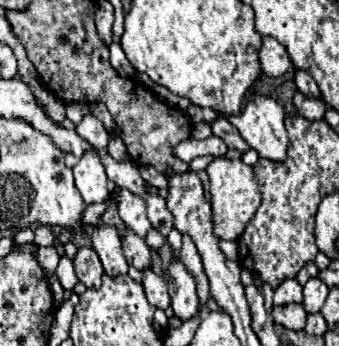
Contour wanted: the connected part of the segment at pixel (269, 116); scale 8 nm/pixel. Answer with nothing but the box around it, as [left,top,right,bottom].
[229,94,287,162]

